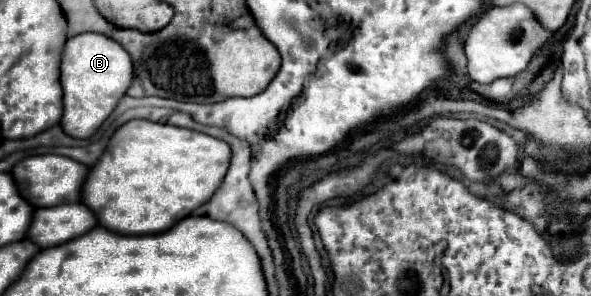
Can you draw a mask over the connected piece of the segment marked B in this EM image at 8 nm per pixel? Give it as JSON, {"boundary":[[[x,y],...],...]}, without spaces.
{"boundary":[[[79,34],[69,38],[61,58],[63,130],[73,138],[91,138],[113,114],[133,82],[133,60],[119,42],[103,34]]]}

